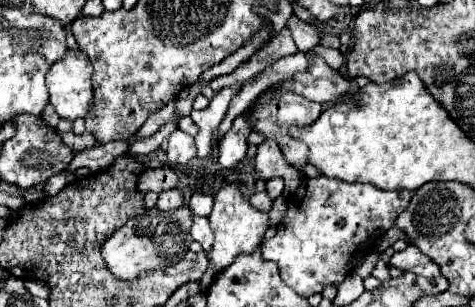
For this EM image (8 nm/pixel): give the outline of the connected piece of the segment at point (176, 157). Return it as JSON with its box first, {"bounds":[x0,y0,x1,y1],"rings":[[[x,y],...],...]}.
{"bounds":[166,129,196,163],"rings":[[[176,129],[176,131],[170,135],[166,157],[168,157],[170,163],[188,163],[190,159],[194,159],[194,157],[196,157],[194,137],[192,137],[192,135],[186,135],[186,133],[180,131],[180,129]]]}

